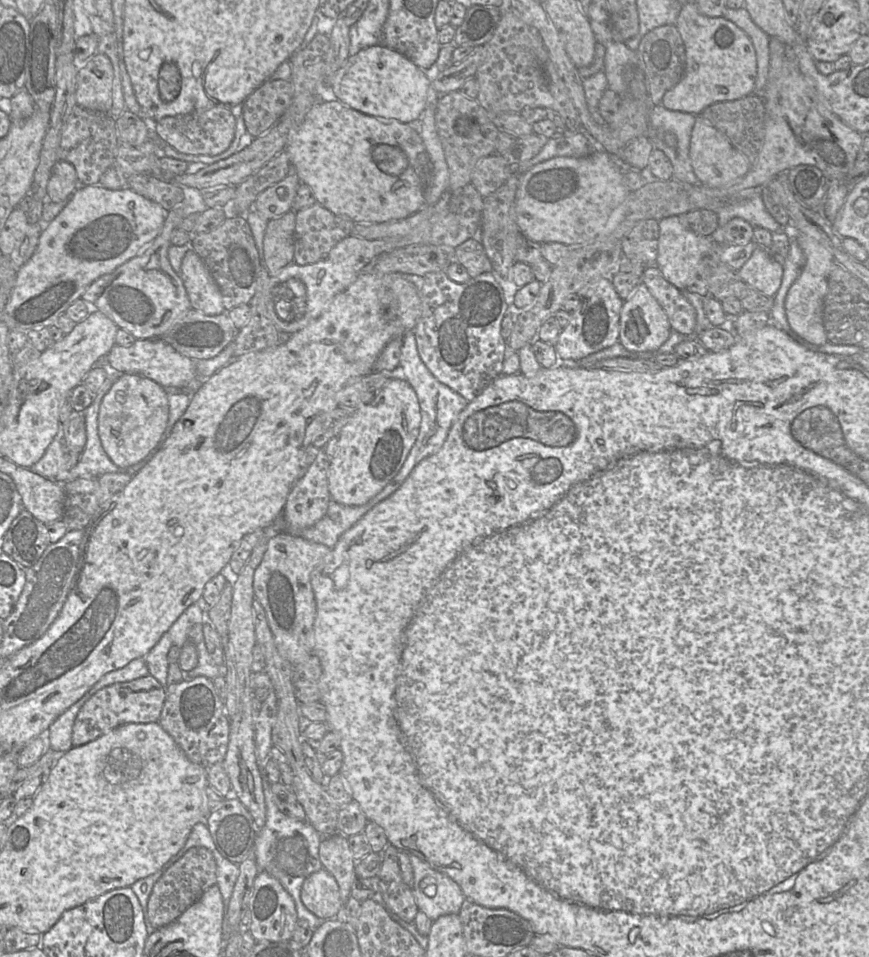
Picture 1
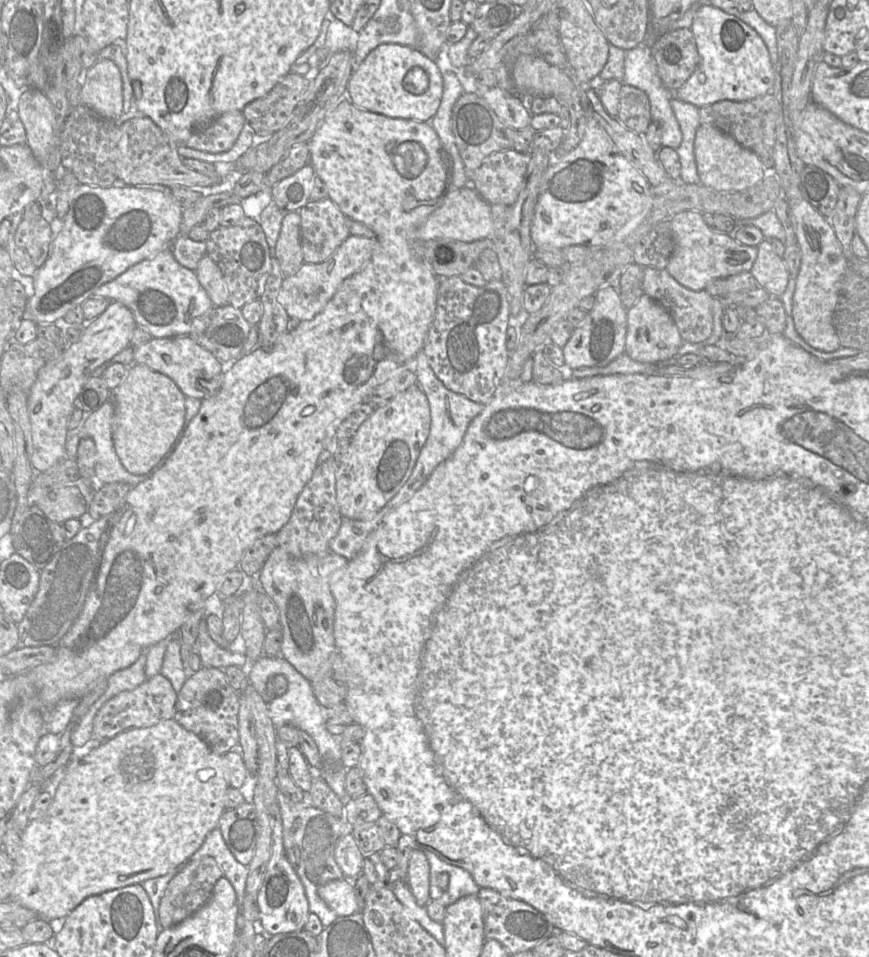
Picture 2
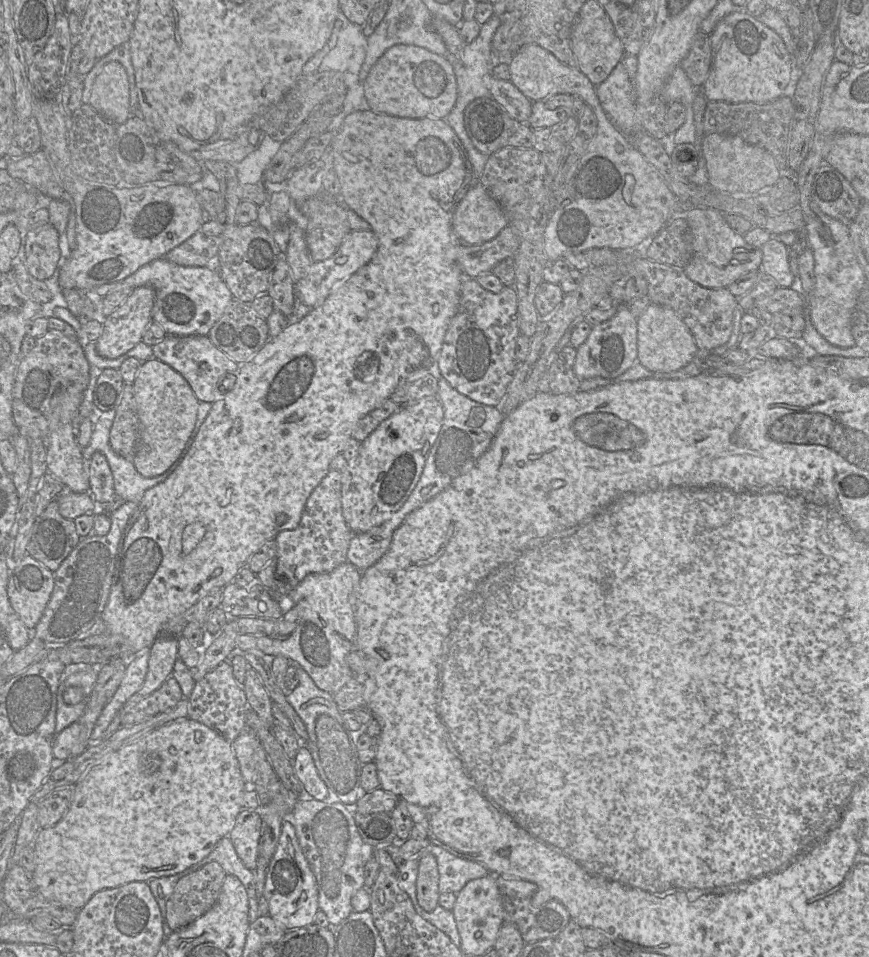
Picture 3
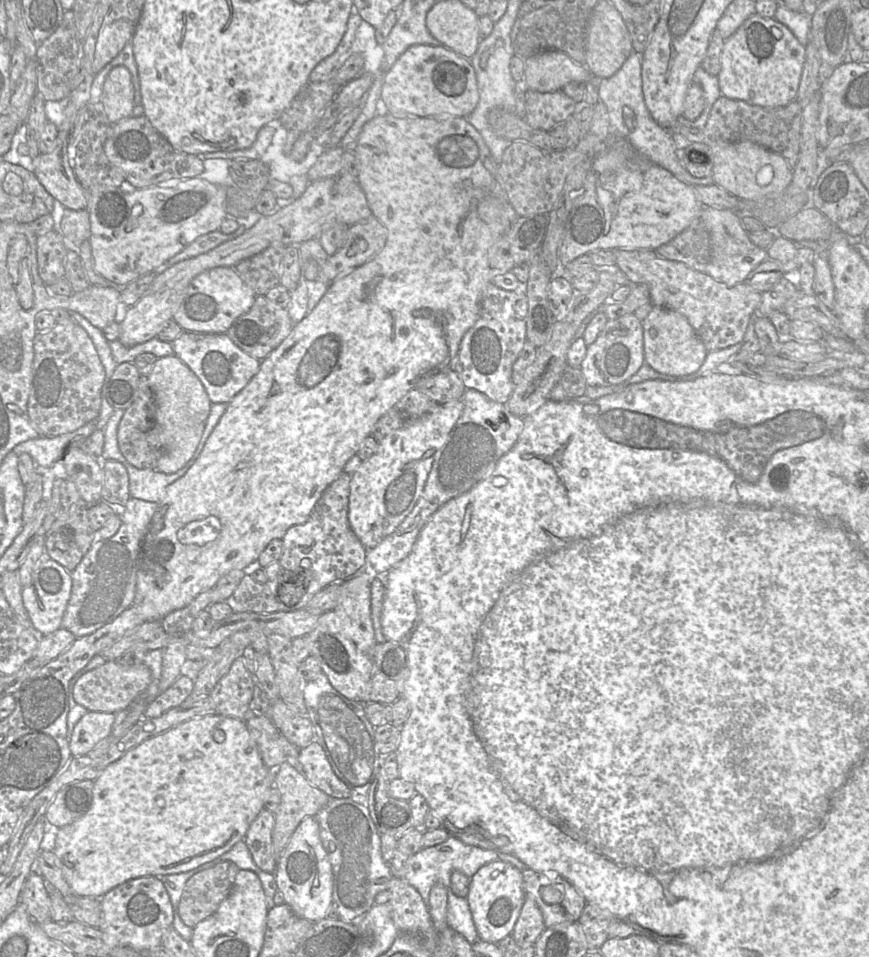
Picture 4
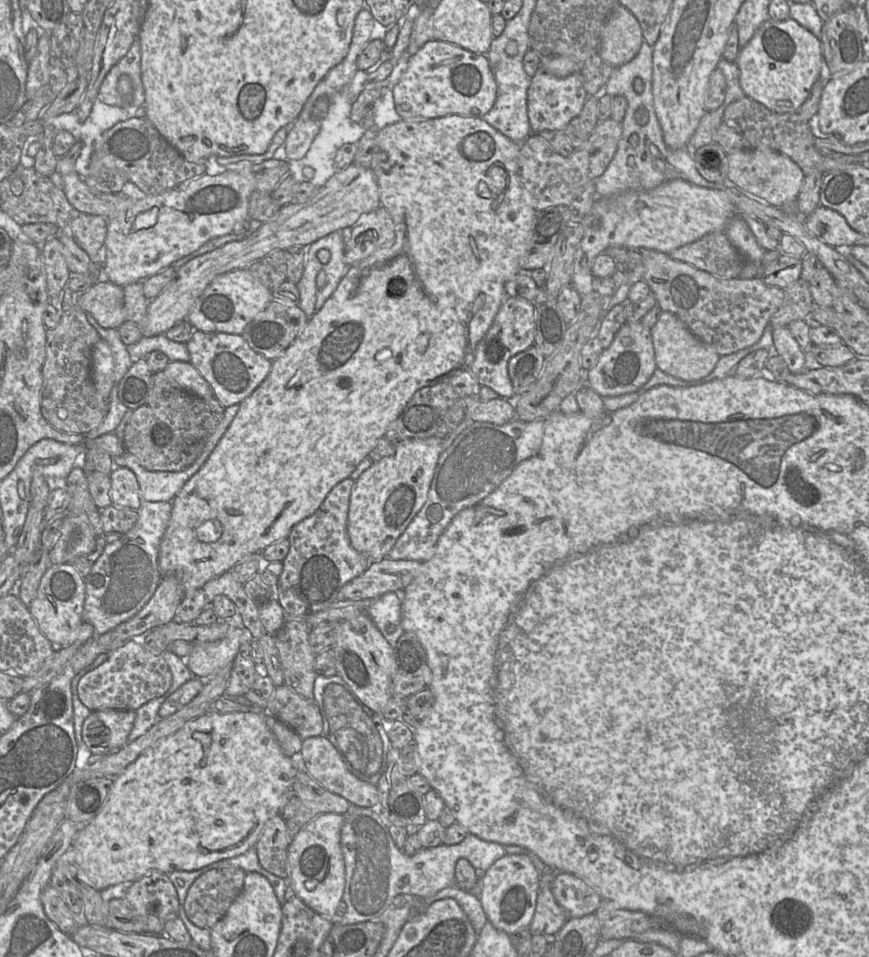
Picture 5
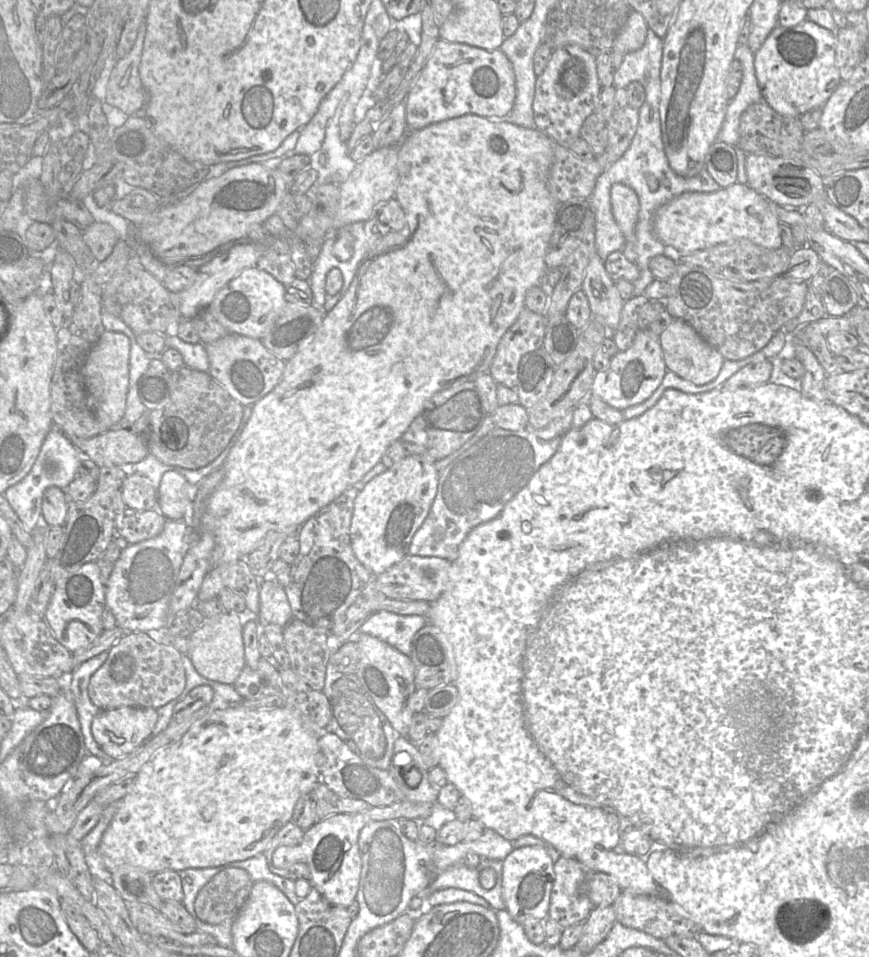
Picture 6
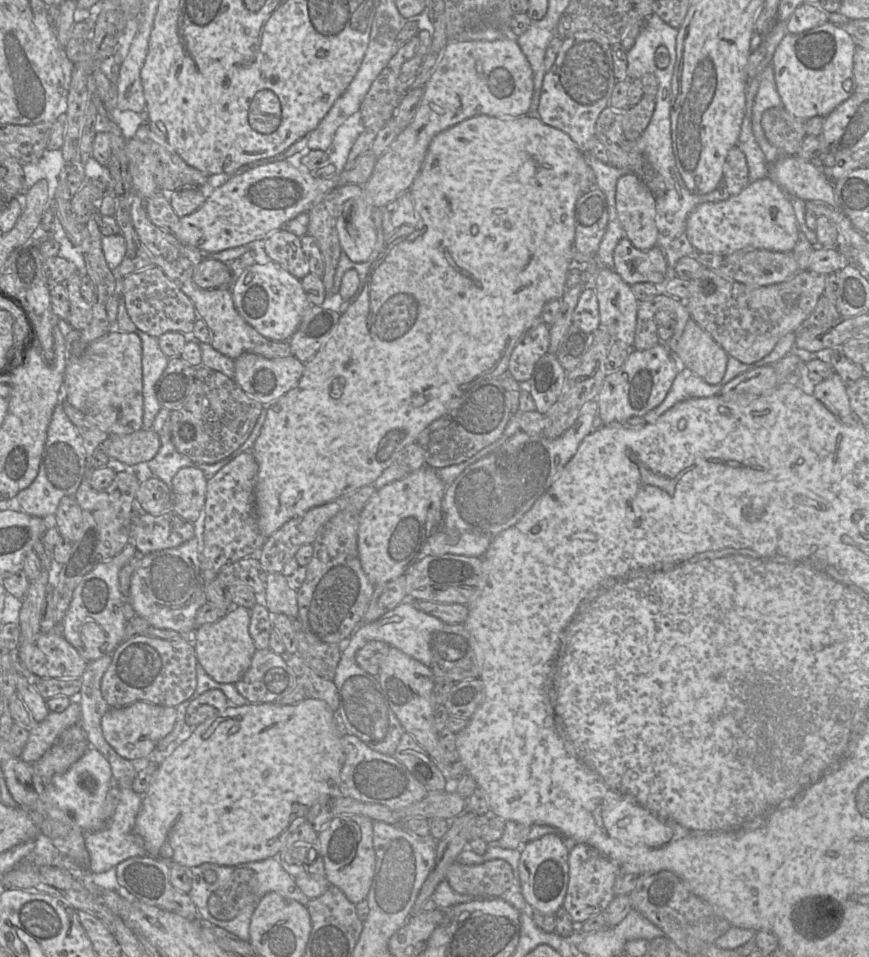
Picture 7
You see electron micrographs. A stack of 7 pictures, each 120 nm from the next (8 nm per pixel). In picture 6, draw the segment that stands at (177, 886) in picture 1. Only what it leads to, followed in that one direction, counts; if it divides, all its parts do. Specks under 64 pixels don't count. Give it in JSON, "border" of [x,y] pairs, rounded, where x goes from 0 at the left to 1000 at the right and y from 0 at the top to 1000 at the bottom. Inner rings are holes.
{"border":[[[260,907],[247,913],[227,933],[226,957],[241,966],[269,960],[283,944],[292,921],[278,907]]]}

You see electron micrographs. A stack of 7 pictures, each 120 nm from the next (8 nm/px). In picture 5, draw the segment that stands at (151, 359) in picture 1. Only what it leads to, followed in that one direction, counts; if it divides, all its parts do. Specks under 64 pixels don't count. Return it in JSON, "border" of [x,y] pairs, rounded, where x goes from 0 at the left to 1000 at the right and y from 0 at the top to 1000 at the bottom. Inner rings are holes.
{"border":[[[223,346],[214,362],[219,379],[242,401],[246,414],[259,426],[288,414],[312,388],[313,377],[293,368],[275,349]]]}

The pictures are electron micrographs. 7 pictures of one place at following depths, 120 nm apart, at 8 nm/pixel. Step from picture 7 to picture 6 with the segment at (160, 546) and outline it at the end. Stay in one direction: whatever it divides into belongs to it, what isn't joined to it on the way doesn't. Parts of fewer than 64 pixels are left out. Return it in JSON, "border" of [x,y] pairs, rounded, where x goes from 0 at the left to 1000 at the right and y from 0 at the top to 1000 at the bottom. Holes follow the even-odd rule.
{"border":[[[144,530],[133,538],[132,551],[135,558],[148,568],[157,568],[182,560],[191,543],[184,534],[160,534]]]}

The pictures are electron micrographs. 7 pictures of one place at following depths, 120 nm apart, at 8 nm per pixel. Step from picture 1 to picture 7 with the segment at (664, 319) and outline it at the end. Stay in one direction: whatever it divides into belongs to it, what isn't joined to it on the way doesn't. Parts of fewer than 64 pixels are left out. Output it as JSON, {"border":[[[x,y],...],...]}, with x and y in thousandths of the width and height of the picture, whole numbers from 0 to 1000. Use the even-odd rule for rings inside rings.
{"border":[[[796,332],[777,359],[774,370],[783,380],[816,401],[826,401],[835,389],[837,368]]]}

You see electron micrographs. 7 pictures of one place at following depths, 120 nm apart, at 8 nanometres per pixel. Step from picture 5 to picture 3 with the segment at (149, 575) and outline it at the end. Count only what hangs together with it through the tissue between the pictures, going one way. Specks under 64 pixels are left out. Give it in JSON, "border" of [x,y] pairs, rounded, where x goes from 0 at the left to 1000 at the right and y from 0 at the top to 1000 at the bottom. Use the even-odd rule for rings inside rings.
{"border":[[[142,524],[127,538],[124,557],[117,560],[104,557],[93,562],[68,594],[61,597],[62,614],[45,650],[35,657],[37,666],[53,672],[77,672],[97,664],[122,659],[117,642],[125,626],[142,561],[158,533],[159,526]]]}

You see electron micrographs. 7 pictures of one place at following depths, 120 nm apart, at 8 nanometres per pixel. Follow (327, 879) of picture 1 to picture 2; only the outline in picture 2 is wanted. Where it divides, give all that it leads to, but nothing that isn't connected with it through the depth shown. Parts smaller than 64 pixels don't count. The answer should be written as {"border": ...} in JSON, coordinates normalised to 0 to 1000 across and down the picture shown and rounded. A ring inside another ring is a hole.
{"border":[[[398,918],[381,920],[367,926],[365,932],[389,957],[400,957],[415,952],[410,940],[407,926]]]}

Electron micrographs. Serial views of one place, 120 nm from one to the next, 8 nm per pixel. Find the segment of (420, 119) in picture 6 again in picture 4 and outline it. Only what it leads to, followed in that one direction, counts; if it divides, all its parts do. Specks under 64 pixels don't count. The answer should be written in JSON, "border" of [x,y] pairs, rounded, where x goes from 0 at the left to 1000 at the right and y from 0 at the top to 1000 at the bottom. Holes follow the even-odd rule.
{"border":[[[475,47],[444,75],[438,104],[449,121],[458,123],[540,120],[551,107],[544,69],[535,61],[511,48]]]}

